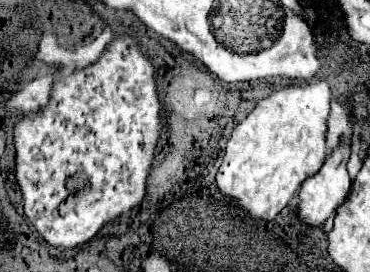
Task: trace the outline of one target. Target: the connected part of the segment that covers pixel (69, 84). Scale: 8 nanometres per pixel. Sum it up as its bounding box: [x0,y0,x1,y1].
[16,36,160,248]

